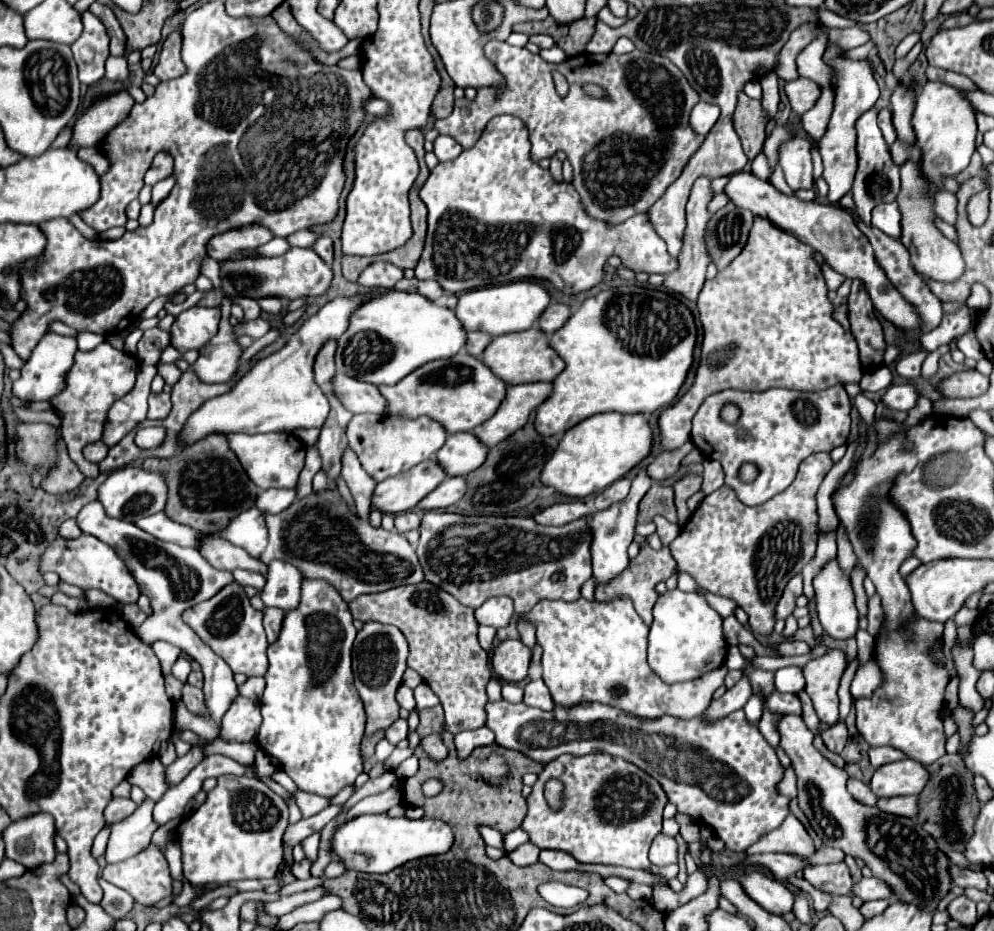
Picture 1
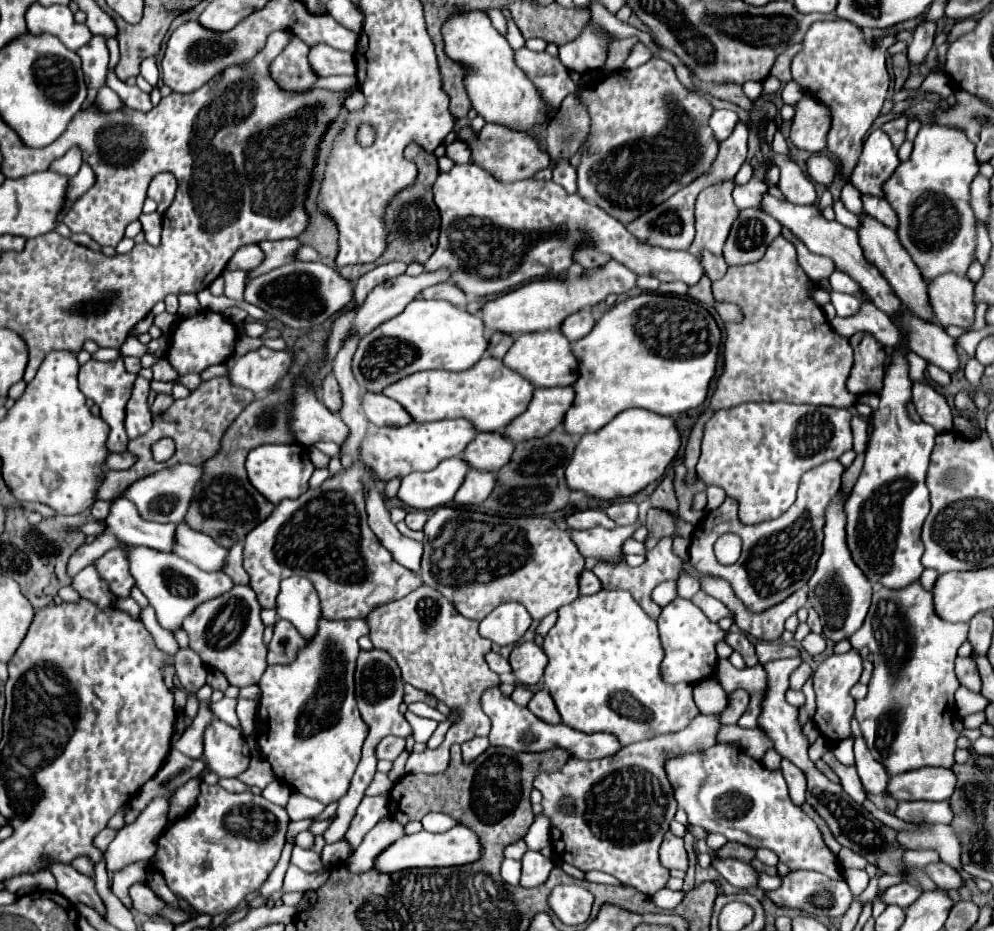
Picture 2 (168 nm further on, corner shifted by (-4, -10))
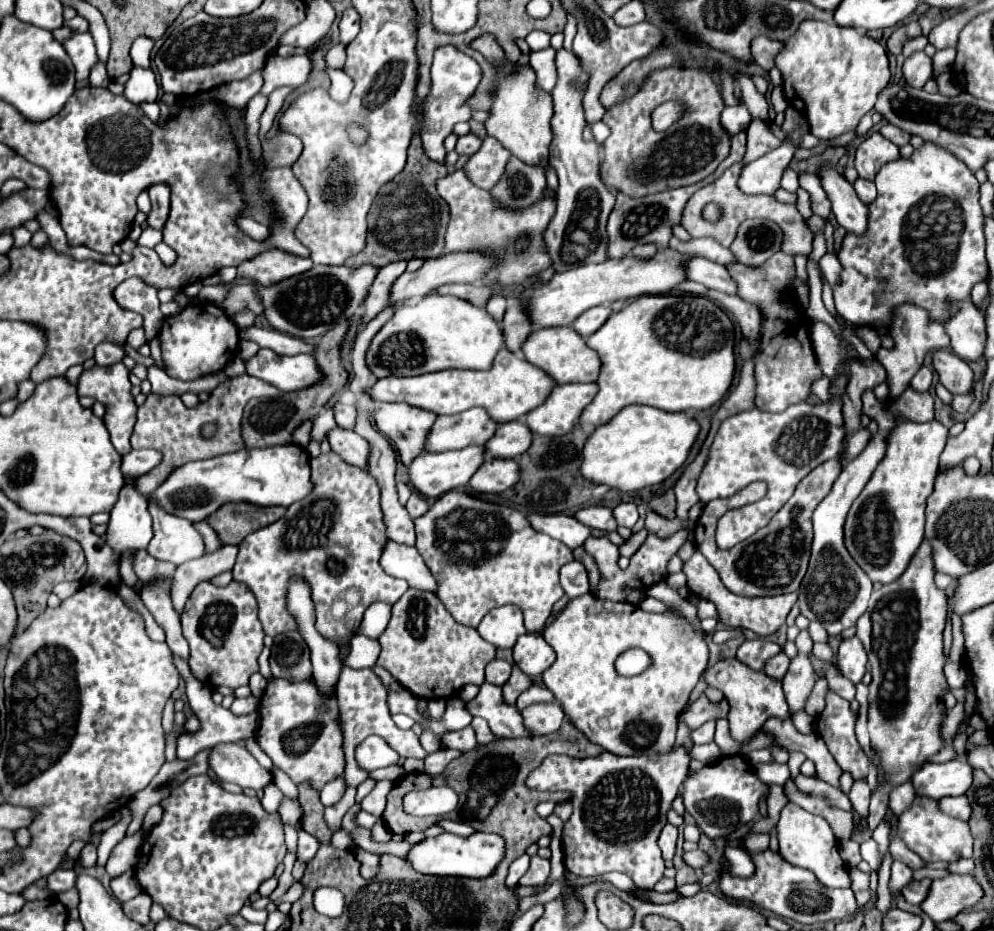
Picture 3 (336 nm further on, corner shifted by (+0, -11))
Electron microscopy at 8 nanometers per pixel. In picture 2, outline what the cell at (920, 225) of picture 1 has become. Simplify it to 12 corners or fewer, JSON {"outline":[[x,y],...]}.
{"outline":[[947,272],[927,282],[939,324],[973,324],[973,282]]}

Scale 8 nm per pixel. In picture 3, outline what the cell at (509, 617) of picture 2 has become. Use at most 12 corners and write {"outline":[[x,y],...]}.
{"outline":[[515,605],[489,611],[479,635],[499,649],[511,649],[527,633]]}

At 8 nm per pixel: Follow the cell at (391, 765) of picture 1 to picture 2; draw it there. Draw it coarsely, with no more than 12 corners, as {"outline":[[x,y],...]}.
{"outline":[[421,586],[365,620],[403,682],[457,722],[409,774],[445,772],[451,744],[489,734],[485,690],[501,684],[491,640]]}

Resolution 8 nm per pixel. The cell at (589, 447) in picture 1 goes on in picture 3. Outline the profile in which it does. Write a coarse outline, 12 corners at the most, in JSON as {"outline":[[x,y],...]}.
{"outline":[[629,405],[587,439],[581,473],[619,491],[663,483],[699,431]]}

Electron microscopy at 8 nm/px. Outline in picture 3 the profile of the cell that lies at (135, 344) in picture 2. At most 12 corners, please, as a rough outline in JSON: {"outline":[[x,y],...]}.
{"outline":[[109,341],[94,353],[97,365],[113,365],[125,357],[123,349]]}

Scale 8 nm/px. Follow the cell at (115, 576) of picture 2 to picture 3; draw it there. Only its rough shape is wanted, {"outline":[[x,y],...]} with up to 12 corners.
{"outline":[[137,551],[135,573],[147,581],[171,581],[175,565]]}

